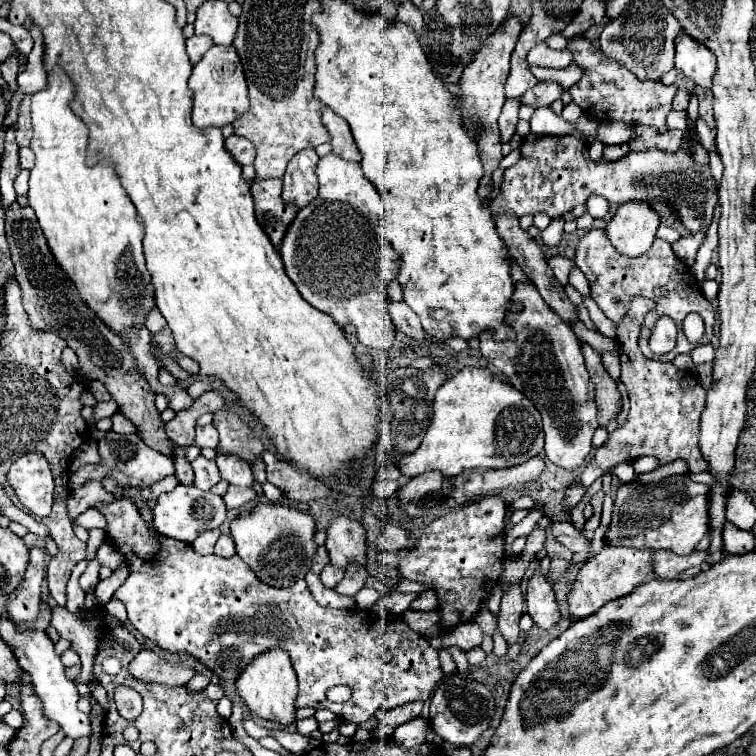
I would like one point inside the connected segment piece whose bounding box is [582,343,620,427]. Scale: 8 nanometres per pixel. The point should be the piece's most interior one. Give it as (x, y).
(607, 397)

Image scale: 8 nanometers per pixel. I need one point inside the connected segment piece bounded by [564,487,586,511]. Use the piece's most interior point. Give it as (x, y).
(574, 495)

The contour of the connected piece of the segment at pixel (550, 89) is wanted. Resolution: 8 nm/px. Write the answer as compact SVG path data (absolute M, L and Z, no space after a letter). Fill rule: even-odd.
M540 81L534 89L526 91L520 97L520 105L530 105L530 107L544 107L556 101L562 95L562 89L554 81Z

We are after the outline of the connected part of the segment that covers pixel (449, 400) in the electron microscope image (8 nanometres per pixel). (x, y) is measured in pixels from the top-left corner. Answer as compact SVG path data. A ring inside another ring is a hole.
M464 367L436 391L432 419L420 447L404 455L398 469L406 477L424 471L440 471L452 479L466 469L506 469L520 465L542 451L544 431L538 409L510 383L500 381L488 369Z

